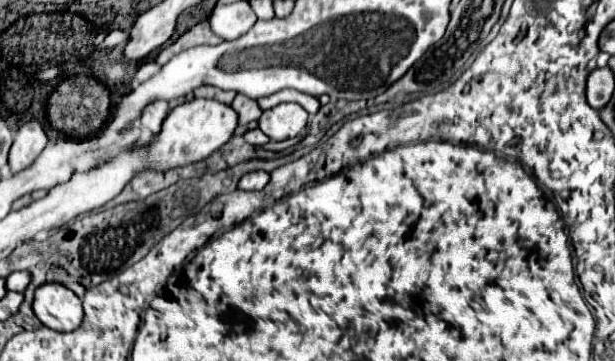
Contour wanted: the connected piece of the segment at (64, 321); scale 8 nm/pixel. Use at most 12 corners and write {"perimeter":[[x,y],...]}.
{"perimeter":[[62,284],[36,290],[34,314],[46,328],[82,324],[80,298]]}

